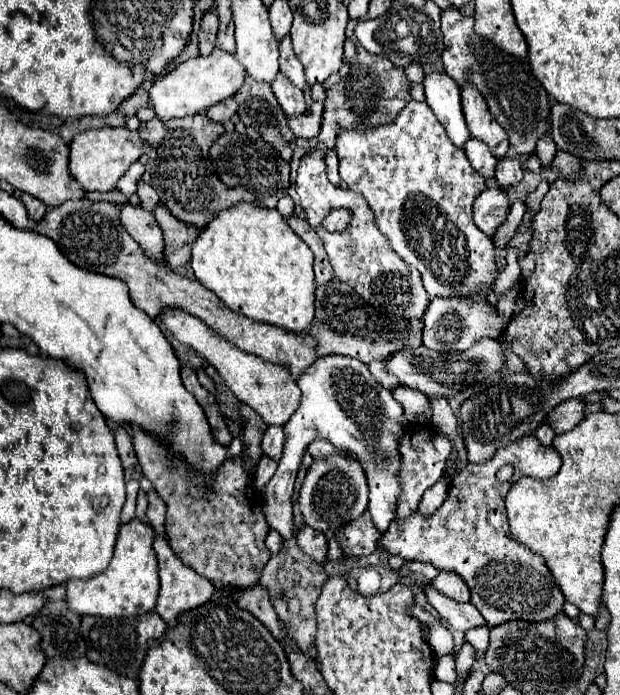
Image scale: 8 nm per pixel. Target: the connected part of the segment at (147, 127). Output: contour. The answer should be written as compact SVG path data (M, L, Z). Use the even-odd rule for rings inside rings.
M206 112L170 122L154 118L150 122L142 122L138 132L150 144L150 154L140 158L140 162L146 166L142 180L146 184L152 184L152 188L160 192L160 202L178 220L184 220L194 226L206 226L220 210L226 210L234 204L250 202L258 206L256 196L250 196L248 190L234 190L218 180L208 150L218 140L218 136L224 134L224 126L212 122Z

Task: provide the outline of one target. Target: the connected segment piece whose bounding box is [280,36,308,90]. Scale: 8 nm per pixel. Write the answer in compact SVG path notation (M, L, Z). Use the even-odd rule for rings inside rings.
M286 36L282 42L280 42L280 72L292 82L296 84L296 88L300 90L306 90L308 88L308 82L304 78L304 68L300 64L300 60L294 56L292 52L292 44L290 44L290 36Z

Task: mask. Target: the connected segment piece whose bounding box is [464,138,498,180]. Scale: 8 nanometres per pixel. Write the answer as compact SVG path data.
M470 138L464 146L464 152L472 164L472 168L484 176L484 180L490 180L494 178L494 168L498 164L498 160L492 156L492 152L488 150L488 146L484 146L480 140L474 140Z

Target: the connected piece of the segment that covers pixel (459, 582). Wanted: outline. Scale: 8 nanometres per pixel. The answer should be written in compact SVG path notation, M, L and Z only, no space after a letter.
M440 572L434 580L432 580L432 586L442 592L444 596L456 600L456 602L468 602L470 600L470 590L468 586L464 584L464 580L454 574L454 572Z

